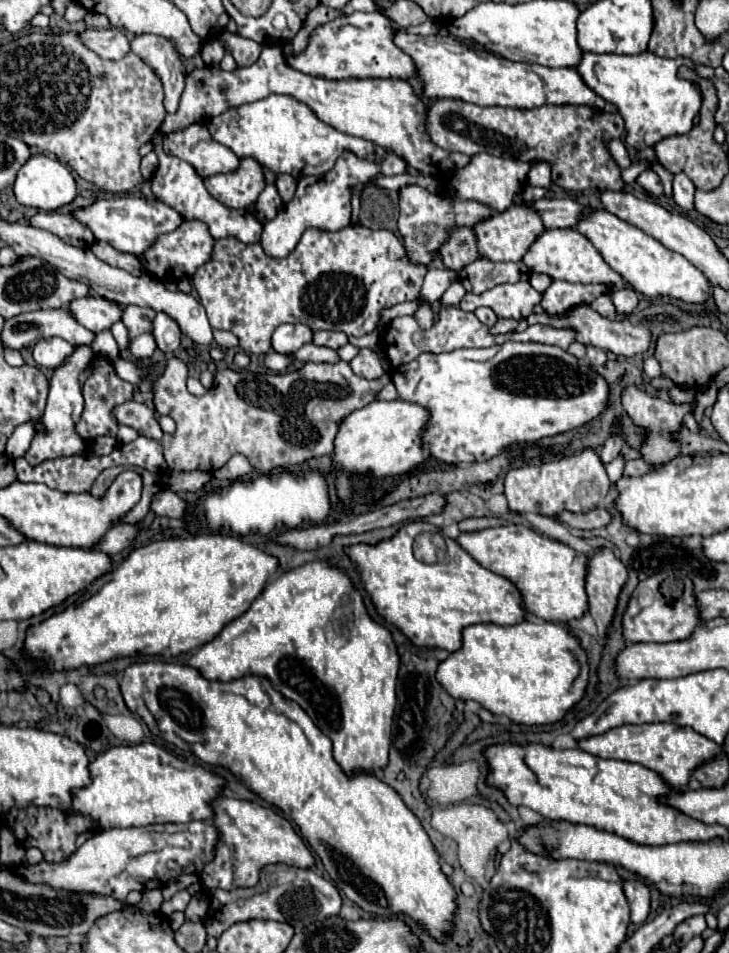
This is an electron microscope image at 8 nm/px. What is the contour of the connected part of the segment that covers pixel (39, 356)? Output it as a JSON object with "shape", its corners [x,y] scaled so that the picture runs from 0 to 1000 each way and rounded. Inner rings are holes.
{"shape":[[[73,354],[73,356],[62,356],[56,360],[51,360],[51,364],[45,364],[45,377],[51,383],[62,385],[62,387],[78,387],[84,385],[103,368],[103,362],[97,362],[95,358],[84,356],[84,354]]]}

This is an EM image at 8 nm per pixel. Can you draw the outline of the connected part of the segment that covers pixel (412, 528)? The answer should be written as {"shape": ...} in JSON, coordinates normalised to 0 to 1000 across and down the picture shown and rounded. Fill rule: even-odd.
{"shape":[[[561,549],[547,559],[514,574],[484,572],[479,584],[495,597],[498,614],[509,624],[517,643],[545,656],[569,677],[630,683],[635,677],[635,660],[654,654],[706,656],[723,647],[717,626],[698,608],[660,595],[624,566],[610,563],[613,589],[586,593],[567,582],[567,566],[580,557],[602,557],[591,549]]]}

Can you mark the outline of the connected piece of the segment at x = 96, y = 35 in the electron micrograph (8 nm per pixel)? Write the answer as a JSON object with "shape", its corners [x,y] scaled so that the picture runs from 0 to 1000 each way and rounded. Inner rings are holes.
{"shape":[[[119,30],[111,35],[111,41],[141,62],[166,62],[171,56],[177,56],[177,41],[163,30]]]}

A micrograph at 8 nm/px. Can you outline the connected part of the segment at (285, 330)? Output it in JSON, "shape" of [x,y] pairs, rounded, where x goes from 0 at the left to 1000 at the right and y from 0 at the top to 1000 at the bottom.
{"shape":[[[383,341],[374,349],[374,366],[380,370],[405,370],[418,360],[427,360],[429,347],[424,347],[421,341]]]}

